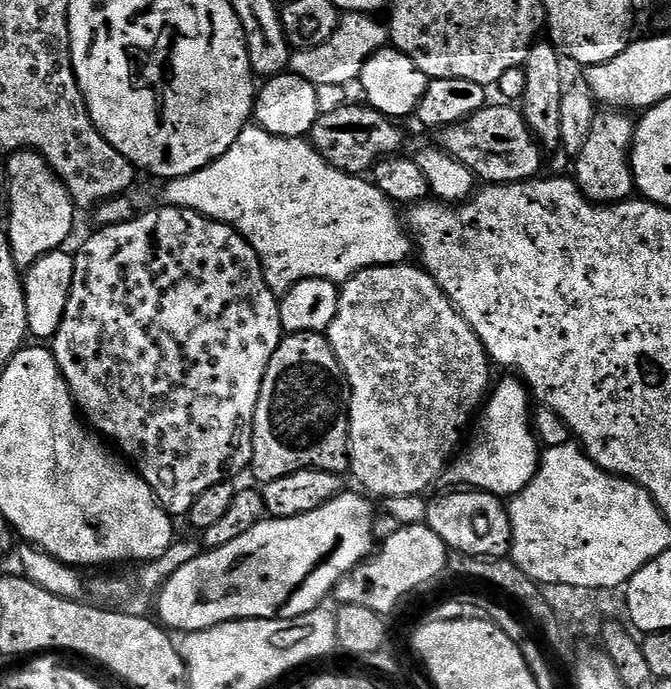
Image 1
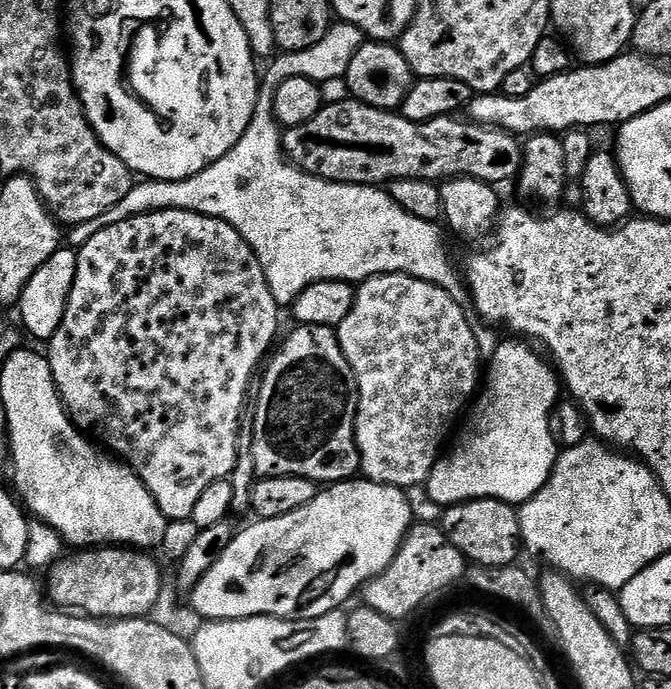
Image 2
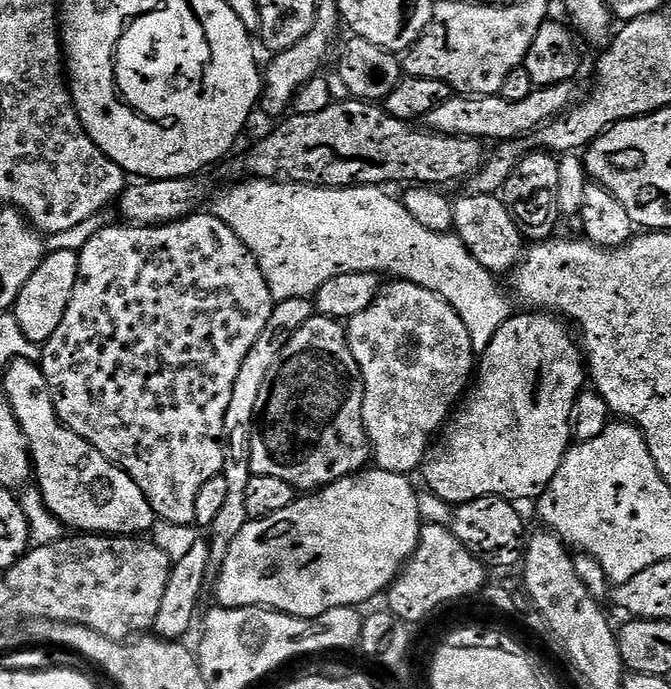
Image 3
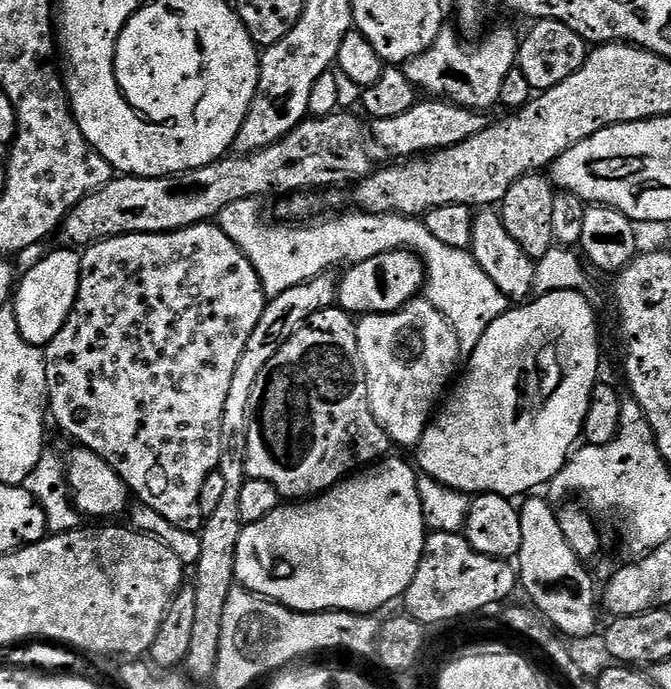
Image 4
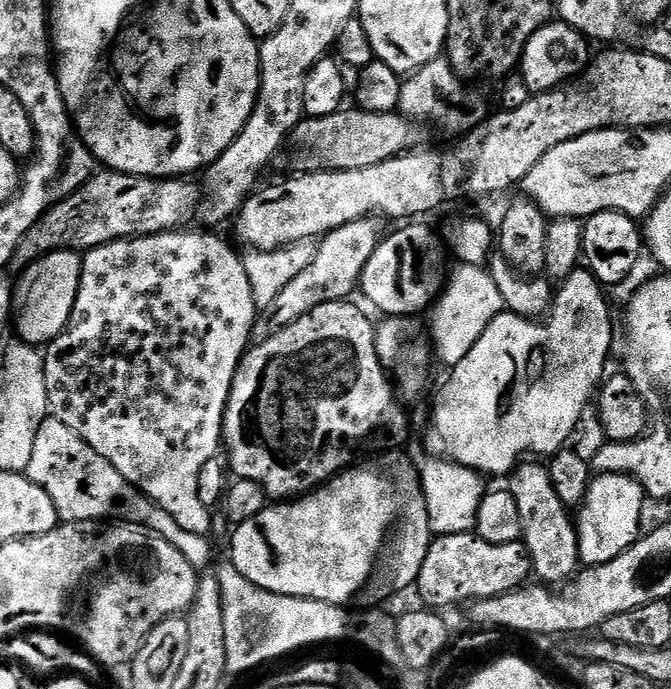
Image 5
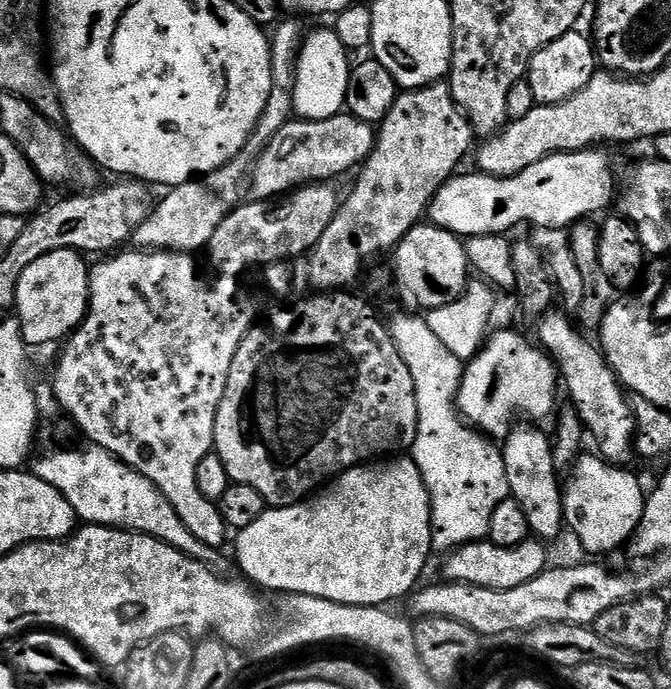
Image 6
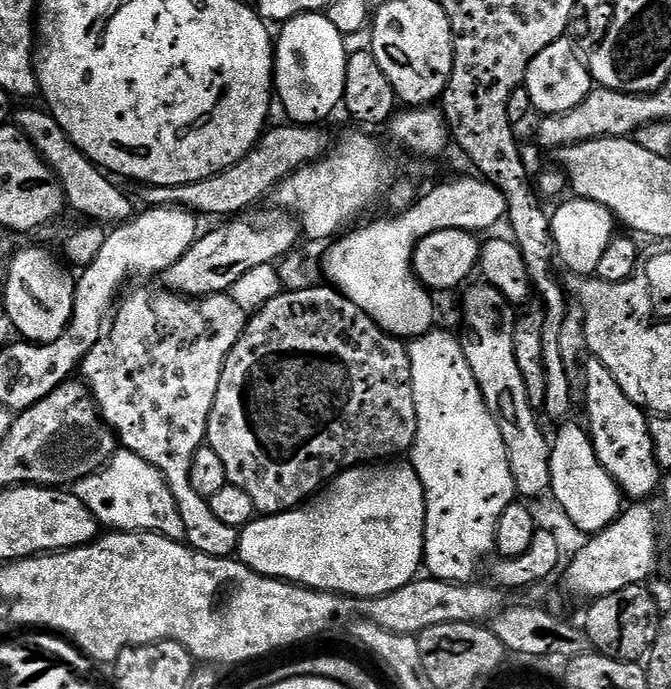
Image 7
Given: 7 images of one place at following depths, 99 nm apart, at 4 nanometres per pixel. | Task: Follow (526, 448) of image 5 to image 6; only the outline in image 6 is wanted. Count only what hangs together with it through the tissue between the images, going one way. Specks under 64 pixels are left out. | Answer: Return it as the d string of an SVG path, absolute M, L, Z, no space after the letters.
M495 332L487 337L479 354L467 361L456 395L456 406L461 417L483 435L503 438L508 435L517 418L544 422L540 420L548 415L551 417L557 411L558 369L556 361L547 352L536 346L528 348L527 342L518 333Z

